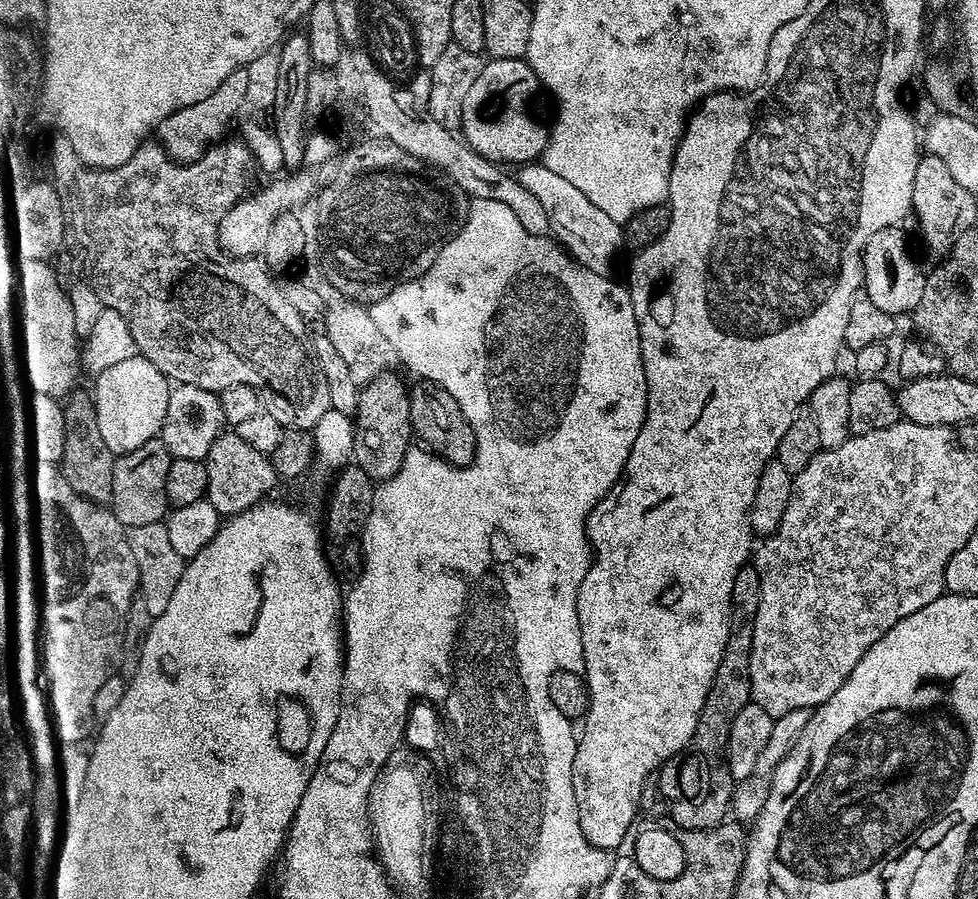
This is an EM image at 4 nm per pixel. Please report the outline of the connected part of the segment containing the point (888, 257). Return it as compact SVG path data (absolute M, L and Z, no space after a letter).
M893 226L886 230L878 230L864 244L862 267L864 279L862 281L863 295L886 310L886 314L900 318L902 314L911 314L916 311L918 302L922 302L922 290L924 289L925 273L920 272L918 265L912 261L908 253L908 240L904 237L903 227Z

